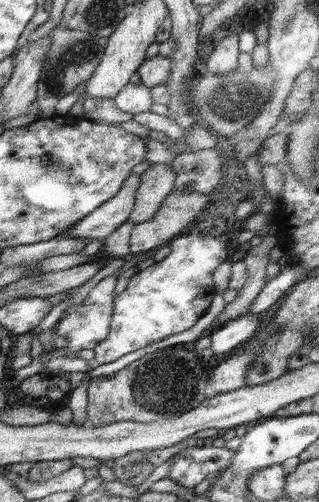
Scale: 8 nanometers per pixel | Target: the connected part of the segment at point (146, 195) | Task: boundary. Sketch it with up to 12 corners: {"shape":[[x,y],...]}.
{"shape":[[154,164],[141,175],[128,217],[152,219],[175,189],[170,165]]}

